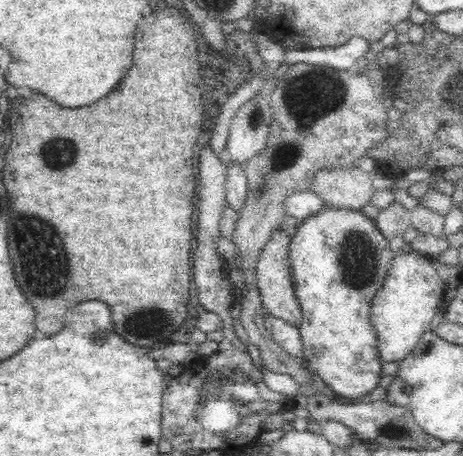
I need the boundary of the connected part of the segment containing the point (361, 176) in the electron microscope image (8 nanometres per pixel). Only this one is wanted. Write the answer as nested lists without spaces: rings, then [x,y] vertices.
[[[359,168],[346,172],[320,172],[311,190],[318,193],[329,208],[361,212],[371,204],[374,192],[371,176]]]

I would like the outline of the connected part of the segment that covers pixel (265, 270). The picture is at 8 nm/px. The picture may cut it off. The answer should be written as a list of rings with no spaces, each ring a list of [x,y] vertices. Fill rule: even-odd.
[[[278,227],[271,239],[265,244],[259,261],[259,286],[262,289],[264,307],[268,314],[297,326],[302,322],[302,312],[299,299],[296,297],[295,283],[291,274],[290,254],[294,234],[290,228]]]

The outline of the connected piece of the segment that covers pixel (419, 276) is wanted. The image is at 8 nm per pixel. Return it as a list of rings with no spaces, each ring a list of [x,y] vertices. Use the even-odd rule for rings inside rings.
[[[399,252],[392,264],[382,289],[377,290],[371,307],[371,324],[377,336],[381,362],[404,360],[418,346],[423,334],[430,331],[434,316],[440,310],[441,296],[446,286],[428,256],[416,252]]]

